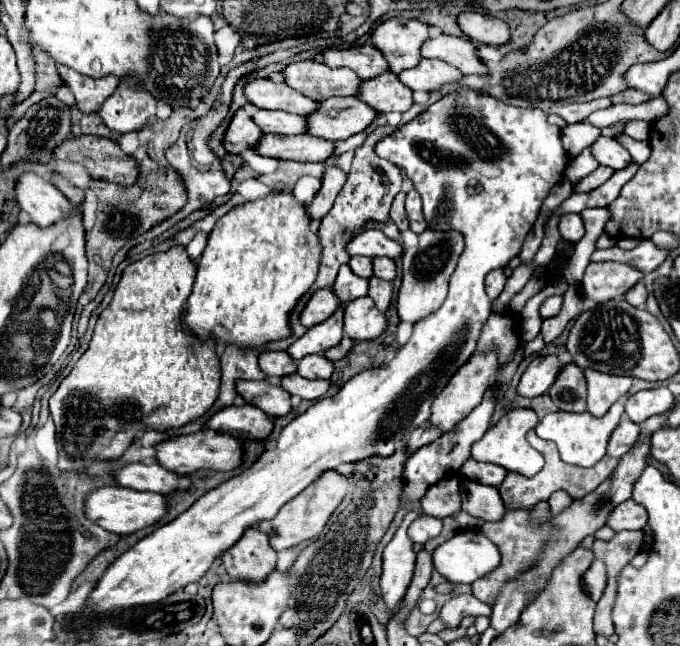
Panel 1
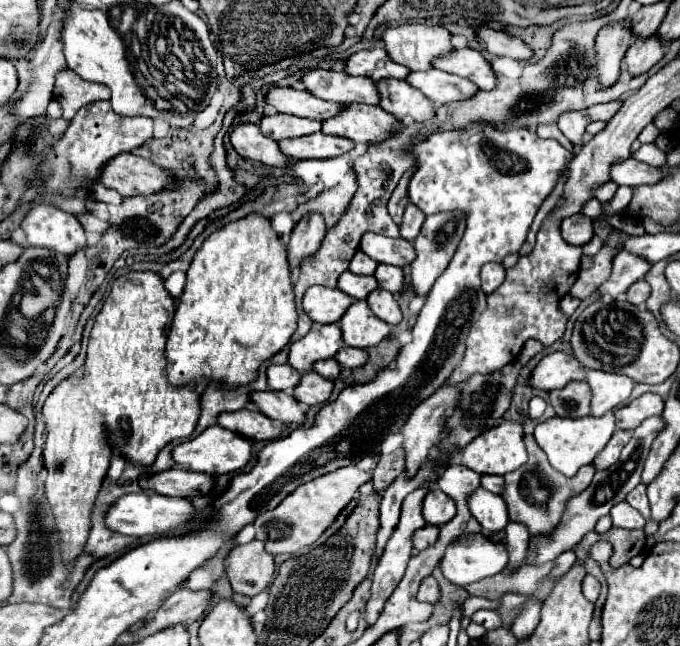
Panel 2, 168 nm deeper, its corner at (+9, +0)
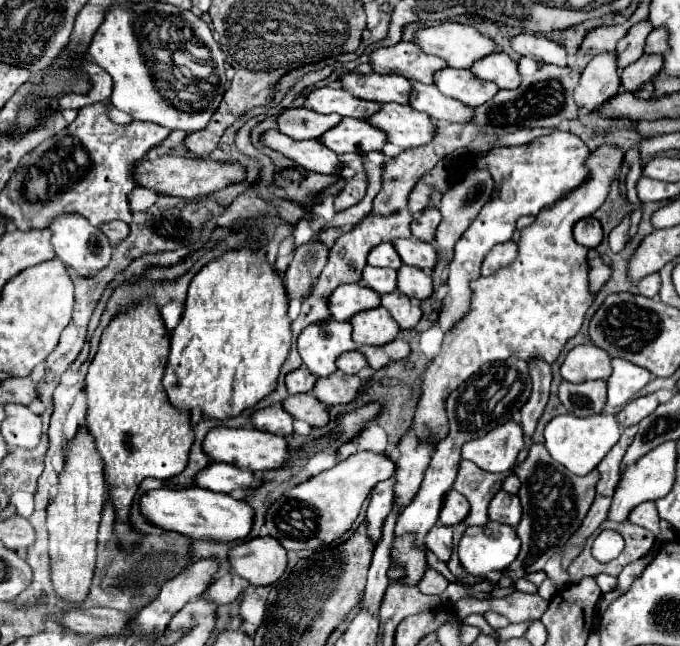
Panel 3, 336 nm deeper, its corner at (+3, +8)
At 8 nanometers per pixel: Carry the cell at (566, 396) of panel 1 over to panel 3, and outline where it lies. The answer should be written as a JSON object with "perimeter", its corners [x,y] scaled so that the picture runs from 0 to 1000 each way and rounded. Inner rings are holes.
{"perimeter":[[[869,588],[854,594],[828,591],[822,598],[822,619],[843,644],[875,644],[884,641],[893,625],[893,591]]]}

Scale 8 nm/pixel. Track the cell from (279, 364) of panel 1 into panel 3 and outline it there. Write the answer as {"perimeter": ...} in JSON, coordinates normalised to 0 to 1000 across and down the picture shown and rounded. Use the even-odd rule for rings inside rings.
{"perimeter":[[[440,570],[428,579],[419,582],[419,594],[425,610],[446,610],[446,607],[457,607],[460,598],[466,591],[466,582],[457,579],[451,570]]]}

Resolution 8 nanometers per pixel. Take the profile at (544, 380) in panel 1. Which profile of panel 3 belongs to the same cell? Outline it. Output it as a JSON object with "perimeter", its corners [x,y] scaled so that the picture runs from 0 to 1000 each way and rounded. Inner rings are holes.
{"perimeter":[[[875,533],[846,536],[825,567],[825,582],[837,591],[893,588],[899,582],[899,551]]]}

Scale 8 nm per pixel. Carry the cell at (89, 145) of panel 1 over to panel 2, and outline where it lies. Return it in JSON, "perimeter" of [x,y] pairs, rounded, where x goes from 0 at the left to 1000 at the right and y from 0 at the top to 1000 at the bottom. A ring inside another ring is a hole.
{"perimeter":[[[175,238],[149,266],[149,285],[172,294],[178,303],[201,303],[234,297],[254,285],[254,276],[249,266],[207,241]]]}

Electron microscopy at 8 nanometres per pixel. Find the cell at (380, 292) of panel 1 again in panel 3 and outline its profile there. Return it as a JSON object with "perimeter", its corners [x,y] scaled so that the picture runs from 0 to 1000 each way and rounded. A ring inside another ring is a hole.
{"perimeter":[[[581,449],[575,455],[563,455],[560,458],[560,471],[572,480],[578,495],[590,505],[590,511],[610,508],[613,498],[619,495],[619,489],[622,489],[619,467],[616,464],[613,464],[613,471],[604,467],[604,461],[587,455],[587,449]]]}

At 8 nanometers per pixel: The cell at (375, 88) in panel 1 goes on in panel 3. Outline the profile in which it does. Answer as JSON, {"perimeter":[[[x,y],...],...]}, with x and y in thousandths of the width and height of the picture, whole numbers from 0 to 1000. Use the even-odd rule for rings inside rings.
{"perimeter":[[[607,127],[607,142],[604,142],[601,161],[616,173],[628,173],[640,186],[687,192],[687,189],[693,189],[693,183],[699,183],[699,173],[690,164],[672,158],[669,152],[651,149],[637,130],[625,133],[625,130]]]}

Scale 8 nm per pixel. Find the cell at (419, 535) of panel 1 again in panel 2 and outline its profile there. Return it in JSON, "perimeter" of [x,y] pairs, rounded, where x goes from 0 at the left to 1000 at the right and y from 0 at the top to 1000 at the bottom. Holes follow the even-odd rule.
{"perimeter":[[[628,811],[628,814],[622,814],[619,820],[613,820],[604,836],[607,836],[607,845],[610,845],[613,851],[625,851],[628,845],[634,845],[634,842],[643,836],[643,830],[646,830],[646,817]]]}

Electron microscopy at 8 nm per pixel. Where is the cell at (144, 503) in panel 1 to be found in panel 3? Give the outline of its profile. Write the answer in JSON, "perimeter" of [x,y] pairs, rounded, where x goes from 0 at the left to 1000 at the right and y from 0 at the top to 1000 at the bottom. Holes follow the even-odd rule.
{"perimeter":[[[272,755],[272,759],[222,759],[207,771],[207,789],[216,805],[225,811],[272,827],[278,833],[304,833],[322,839],[346,839],[363,833],[372,814],[372,786],[357,777],[346,774],[337,765],[310,762],[301,755]]]}

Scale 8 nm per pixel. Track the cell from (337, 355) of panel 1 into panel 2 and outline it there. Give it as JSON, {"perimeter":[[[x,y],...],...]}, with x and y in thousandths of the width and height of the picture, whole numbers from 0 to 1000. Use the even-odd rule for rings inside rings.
{"perimeter":[[[504,536],[496,548],[493,548],[493,557],[501,563],[501,567],[513,567],[513,570],[525,570],[525,567],[534,567],[537,557],[540,557],[540,545],[537,542],[528,542],[528,539],[513,539],[513,536]]]}

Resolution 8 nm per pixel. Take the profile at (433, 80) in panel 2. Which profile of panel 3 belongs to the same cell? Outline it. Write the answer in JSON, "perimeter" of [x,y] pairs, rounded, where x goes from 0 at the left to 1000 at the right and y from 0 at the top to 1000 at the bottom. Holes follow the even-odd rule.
{"perimeter":[[[669,105],[646,108],[640,115],[640,133],[654,149],[669,152],[687,161],[690,167],[710,164],[734,142],[734,136],[725,127],[701,121],[693,108],[669,108]]]}

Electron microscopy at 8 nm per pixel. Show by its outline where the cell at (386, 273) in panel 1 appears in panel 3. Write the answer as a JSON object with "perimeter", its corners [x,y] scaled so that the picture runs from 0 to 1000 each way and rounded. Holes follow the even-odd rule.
{"perimeter":[[[590,412],[584,421],[587,433],[584,433],[584,449],[601,461],[613,461],[613,464],[625,464],[637,455],[637,433],[631,424],[625,424],[616,415],[607,412]]]}

